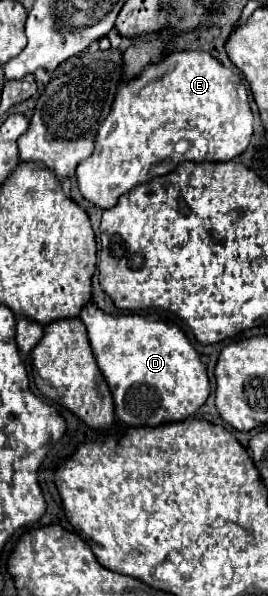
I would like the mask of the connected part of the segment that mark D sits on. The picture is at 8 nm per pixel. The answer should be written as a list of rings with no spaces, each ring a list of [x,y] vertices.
[[[85,305],[79,319],[85,323],[93,355],[97,365],[111,389],[115,415],[121,423],[131,427],[157,427],[161,423],[183,421],[185,417],[193,415],[209,397],[209,379],[205,365],[201,363],[197,351],[189,343],[187,335],[181,331],[179,325],[153,319],[147,315],[107,315],[95,305]]]

